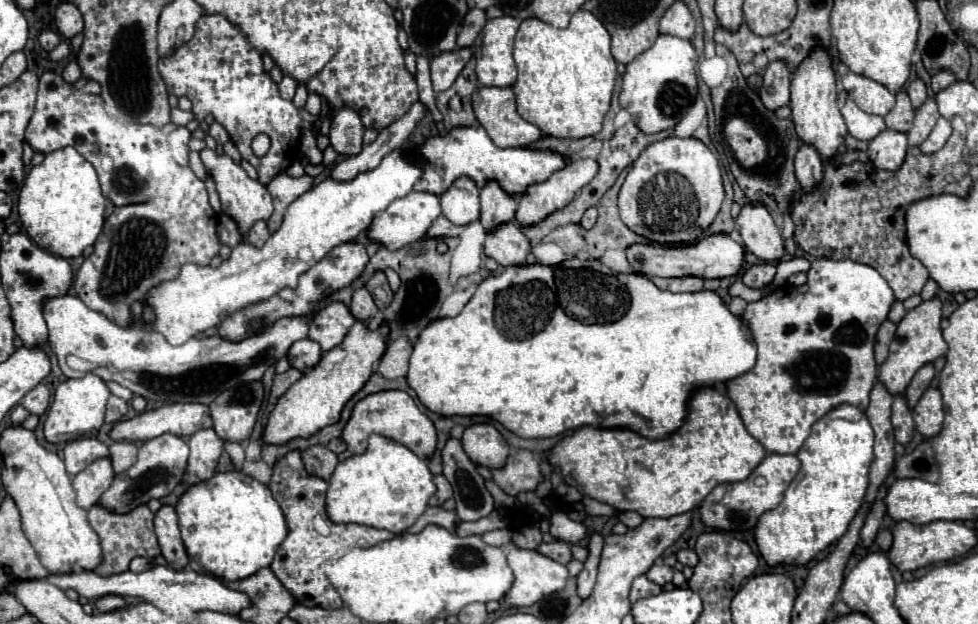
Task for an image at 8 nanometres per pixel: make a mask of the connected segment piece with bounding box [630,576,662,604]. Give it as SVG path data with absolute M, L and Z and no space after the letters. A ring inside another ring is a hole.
M638 576L634 582L632 582L632 590L630 590L630 602L638 602L642 596L646 594L660 594L662 588L654 582L650 582L646 576Z

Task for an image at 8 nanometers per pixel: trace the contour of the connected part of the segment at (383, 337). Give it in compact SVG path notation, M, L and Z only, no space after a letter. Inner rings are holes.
M356 322L344 336L342 344L326 352L314 368L304 372L304 376L280 396L280 400L276 402L274 410L268 416L262 442L282 446L294 438L310 438L318 434L322 428L336 424L346 402L374 374L378 366L376 362L380 362L380 358L386 352L388 334L390 334L388 324L380 324L376 330L372 330L364 322Z

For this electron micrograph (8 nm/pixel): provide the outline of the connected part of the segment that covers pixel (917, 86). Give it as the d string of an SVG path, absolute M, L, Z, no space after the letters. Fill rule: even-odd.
M916 78L914 82L910 82L910 86L908 86L908 96L910 96L914 108L922 106L922 102L924 102L926 96L928 96L928 92L926 92L926 86L924 86L924 82L922 82L920 78Z

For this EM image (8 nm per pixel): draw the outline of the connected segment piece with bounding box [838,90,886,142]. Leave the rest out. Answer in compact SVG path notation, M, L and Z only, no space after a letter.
M842 90L838 94L838 108L846 120L846 126L848 126L848 132L858 138L858 140L874 140L886 126L884 126L884 120L880 116L872 116L872 114L866 114L862 112L852 100L850 96Z

